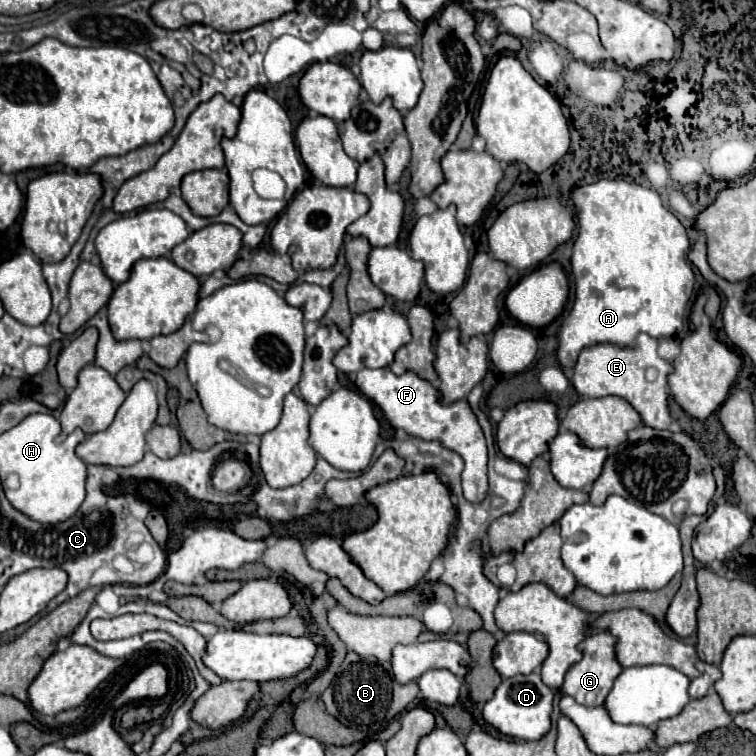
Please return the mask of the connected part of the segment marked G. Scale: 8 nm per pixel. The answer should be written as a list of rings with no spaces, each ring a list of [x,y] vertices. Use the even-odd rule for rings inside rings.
[[[596,631],[594,635],[588,635],[582,643],[580,643],[580,649],[582,649],[582,659],[578,663],[574,663],[568,671],[566,671],[566,677],[564,677],[564,683],[562,683],[562,691],[564,695],[570,695],[574,697],[580,705],[586,705],[586,707],[596,707],[596,705],[602,705],[606,695],[610,693],[612,689],[612,683],[614,679],[620,675],[622,667],[618,665],[616,661],[616,653],[614,653],[614,647],[616,647],[616,639],[608,633],[608,631]]]

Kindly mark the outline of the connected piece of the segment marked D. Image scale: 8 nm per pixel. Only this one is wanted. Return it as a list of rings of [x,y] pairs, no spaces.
[[[530,673],[530,675],[516,675],[510,679],[504,679],[496,687],[494,697],[484,705],[482,717],[488,725],[498,729],[502,735],[508,735],[514,739],[538,741],[550,731],[552,707],[554,707],[554,691],[542,683],[540,673]]]

